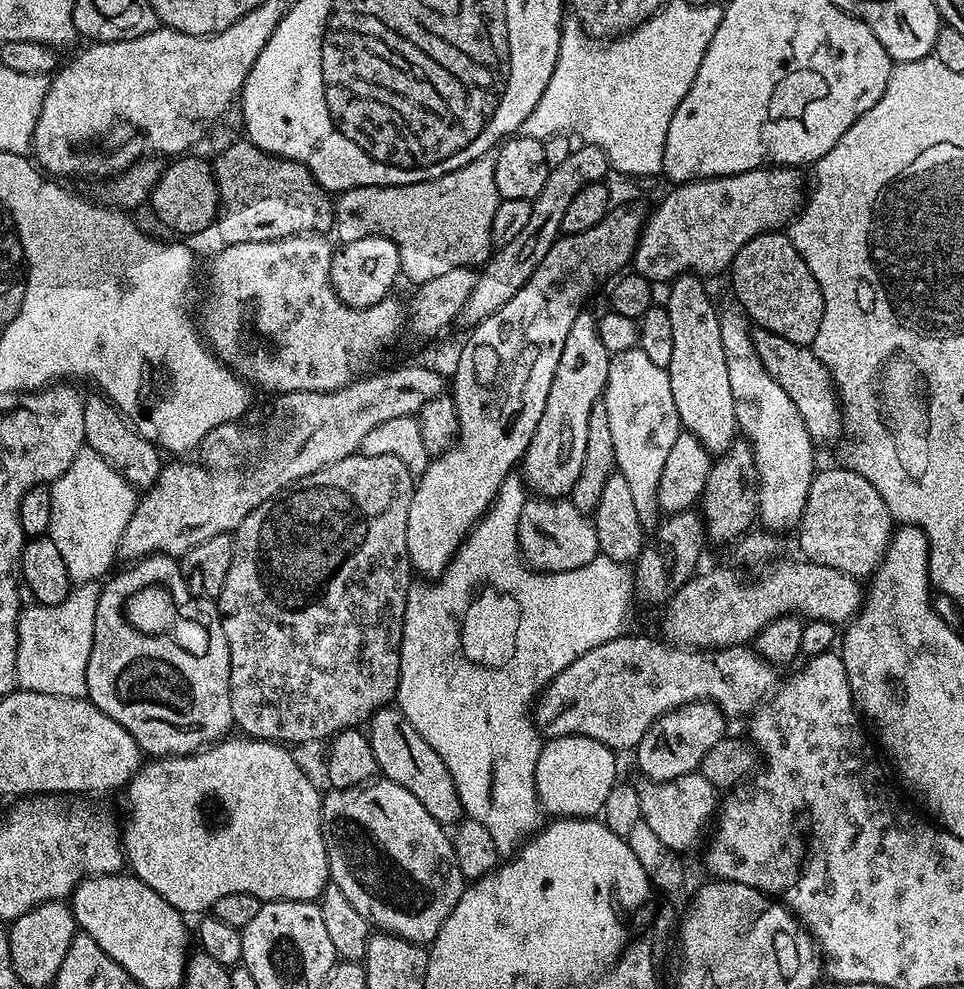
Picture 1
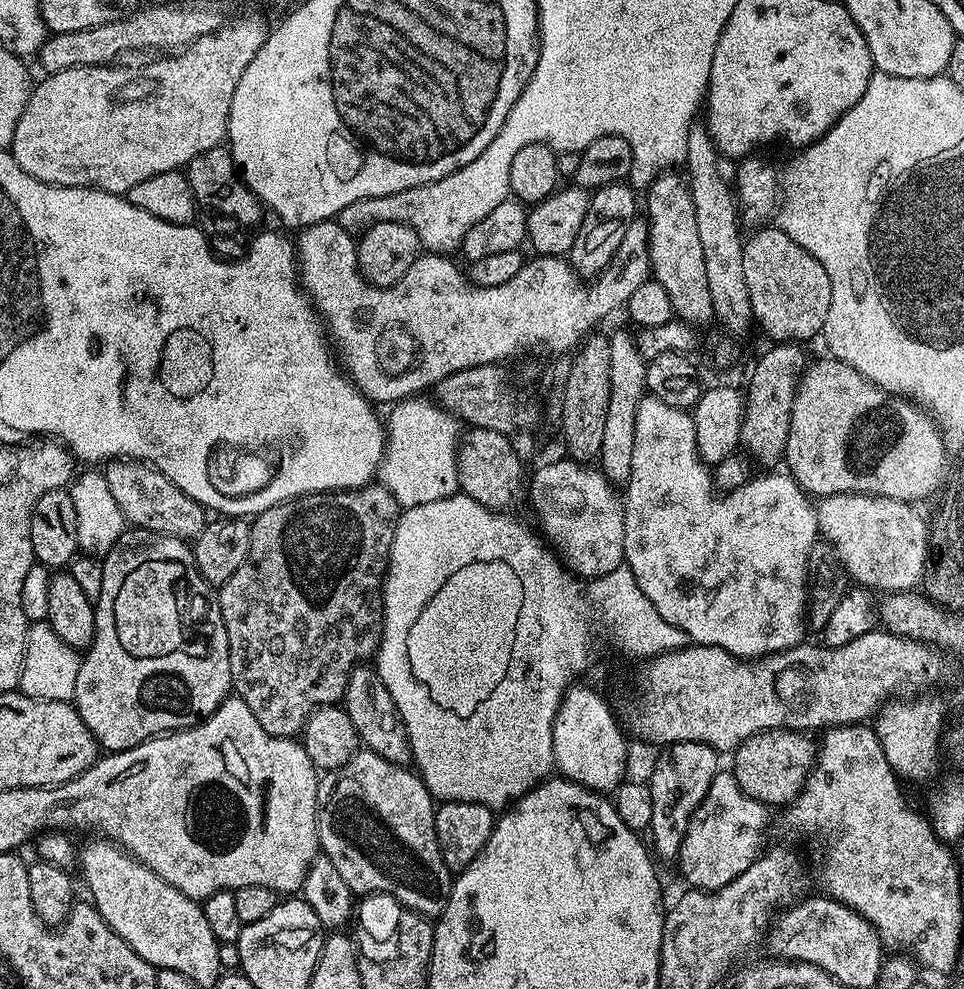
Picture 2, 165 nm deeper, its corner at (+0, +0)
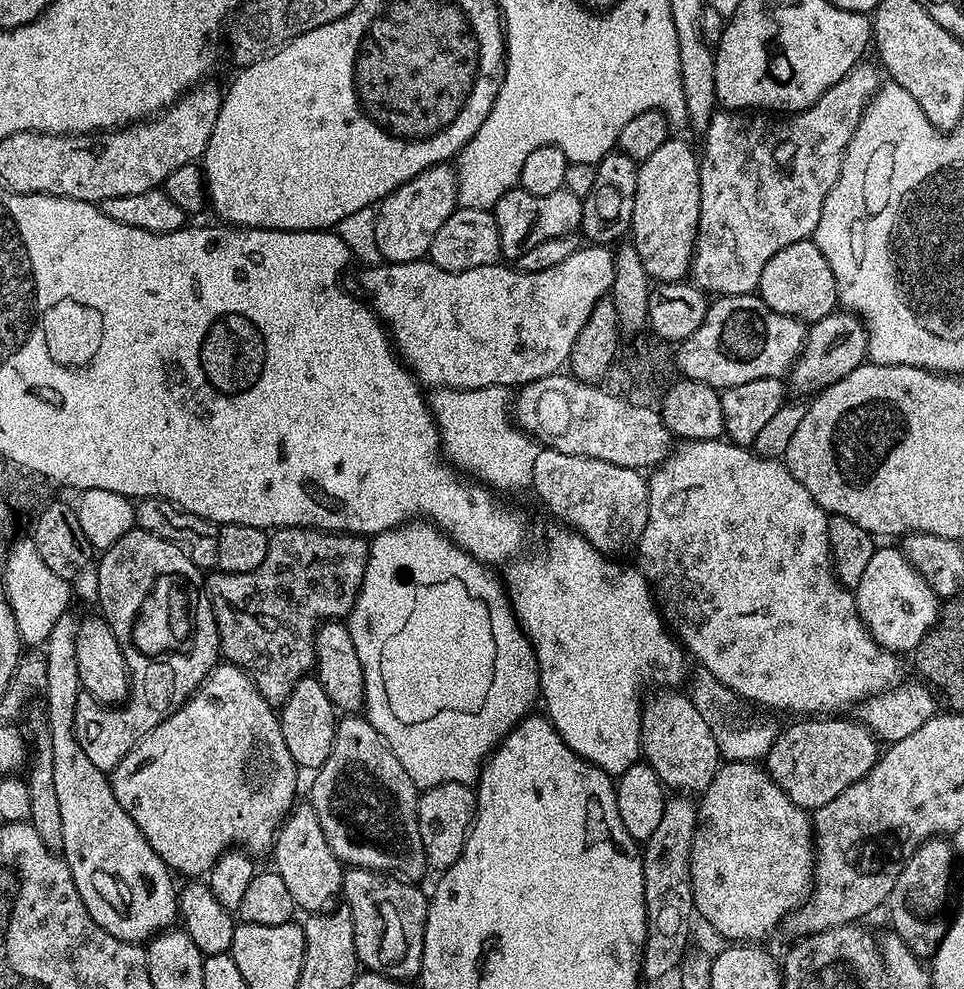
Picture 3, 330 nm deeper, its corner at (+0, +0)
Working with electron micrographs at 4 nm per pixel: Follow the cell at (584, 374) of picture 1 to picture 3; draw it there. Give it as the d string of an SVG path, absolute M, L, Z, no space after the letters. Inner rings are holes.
M613 150L607 152L595 168L594 186L583 198L584 205L579 231L583 239L593 245L612 246L621 239L619 236L623 232L625 235L632 227L634 190L638 190L638 164L637 161L631 160L625 152Z

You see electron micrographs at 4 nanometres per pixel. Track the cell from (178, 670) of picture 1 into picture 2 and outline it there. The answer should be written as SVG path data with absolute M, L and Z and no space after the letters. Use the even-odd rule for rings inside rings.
M129 527L114 542L107 556L103 557L102 588L94 602L96 610L96 633L92 645L83 653L78 670L77 686L72 700L76 713L86 722L97 745L108 752L125 752L142 742L163 736L165 732L179 732L205 720L232 692L230 674L230 650L228 635L223 624L216 628L216 640L196 640L198 652L164 652L170 646L164 640L150 640L150 622L140 620L140 592L152 592L150 582L160 580L162 584L172 578L198 580L198 610L202 614L219 614L220 605L214 595L213 585L207 584L196 565L193 549L173 536L163 536L145 528Z

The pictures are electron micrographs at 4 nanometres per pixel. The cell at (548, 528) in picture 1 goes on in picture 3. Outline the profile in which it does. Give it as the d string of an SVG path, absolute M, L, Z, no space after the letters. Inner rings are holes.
M541 447L538 459L534 461L534 478L532 479L532 488L534 492L540 495L540 500L557 516L557 521L563 522L572 531L580 533L580 535L586 537L590 542L590 546L594 546L605 554L620 554L616 552L624 551L628 552L637 547L642 538L642 530L646 526L646 518L648 517L648 482L643 471L635 468L627 468L626 466L614 466L614 462L602 462L598 458L582 458L581 456L575 456L574 454L562 454L558 450L553 448Z

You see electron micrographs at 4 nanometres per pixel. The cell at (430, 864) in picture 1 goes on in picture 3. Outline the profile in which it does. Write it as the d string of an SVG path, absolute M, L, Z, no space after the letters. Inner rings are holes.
M344 714L337 719L330 758L315 776L310 803L318 814L322 834L326 834L326 842L330 842L330 850L341 865L373 868L409 882L420 882L429 867L422 834L418 834L418 789L367 718Z

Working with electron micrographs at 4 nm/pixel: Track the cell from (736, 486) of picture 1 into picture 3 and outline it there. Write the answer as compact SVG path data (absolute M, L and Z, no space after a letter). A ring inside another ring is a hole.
M837 310L826 318L811 321L807 325L804 348L796 363L792 365L792 371L788 373L786 380L791 391L793 388L794 391L801 392L804 398L808 398L846 378L846 374L850 374L867 360L868 331L864 328L864 321L855 312Z

